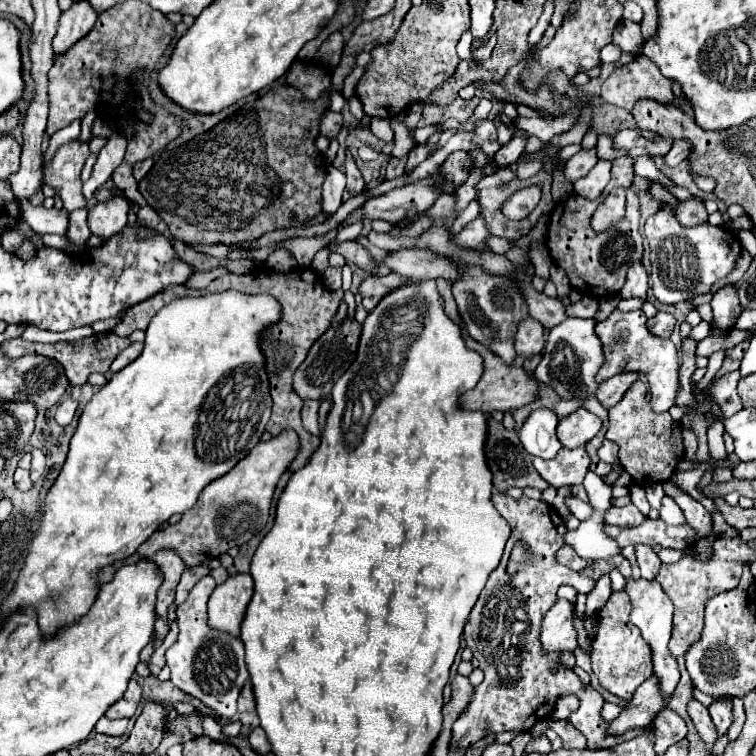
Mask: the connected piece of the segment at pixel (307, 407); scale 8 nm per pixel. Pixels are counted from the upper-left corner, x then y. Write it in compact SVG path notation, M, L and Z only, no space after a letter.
M306 400L306 402L304 402L304 408L302 408L302 424L304 424L304 428L306 428L310 434L321 436L318 423L319 405L318 400Z

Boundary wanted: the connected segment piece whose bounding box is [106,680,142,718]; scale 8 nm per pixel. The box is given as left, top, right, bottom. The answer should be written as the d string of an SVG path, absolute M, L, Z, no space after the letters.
M130 680L128 684L128 690L126 694L122 696L122 700L114 702L108 710L106 710L106 716L108 718L132 718L138 704L142 700L142 686L136 682L136 680Z

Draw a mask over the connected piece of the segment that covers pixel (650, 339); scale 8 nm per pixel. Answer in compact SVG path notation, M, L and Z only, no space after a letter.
M614 310L604 322L598 322L596 332L604 344L604 354L606 354L606 362L598 372L598 382L604 382L614 374L638 368L648 378L648 388L652 394L652 410L666 412L676 404L676 396L680 392L678 352L670 340L652 336L646 328L646 320L648 318L644 316L642 310L632 310L632 312Z

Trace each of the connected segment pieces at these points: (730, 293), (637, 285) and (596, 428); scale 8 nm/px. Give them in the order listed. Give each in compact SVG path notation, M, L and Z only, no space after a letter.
M732 284L720 288L714 294L710 306L714 310L712 330L714 332L728 332L728 330L732 330L734 324L736 324L736 320L738 320L738 316L740 316L740 312L742 312L736 288Z
M634 264L628 272L628 280L626 280L624 288L618 292L618 298L626 300L632 296L638 296L638 298L646 300L646 292L648 292L648 274L642 264Z
M578 408L568 418L562 418L558 424L558 438L564 448L580 448L586 446L602 428L602 420L588 412L586 408Z

